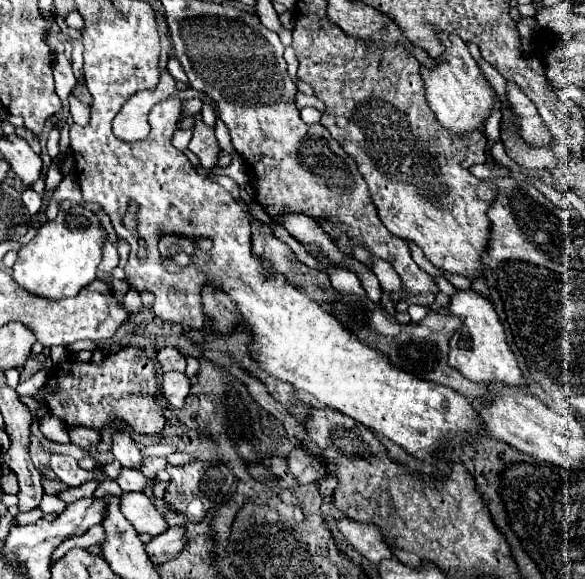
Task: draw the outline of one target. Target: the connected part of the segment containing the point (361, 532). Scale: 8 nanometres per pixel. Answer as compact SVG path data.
M342 517L342 519L336 519L336 527L338 531L344 535L344 539L360 553L364 555L366 559L370 559L372 563L376 561L382 561L386 557L392 557L388 545L382 541L380 537L380 531L372 525L366 525L366 523L358 523L350 517Z

